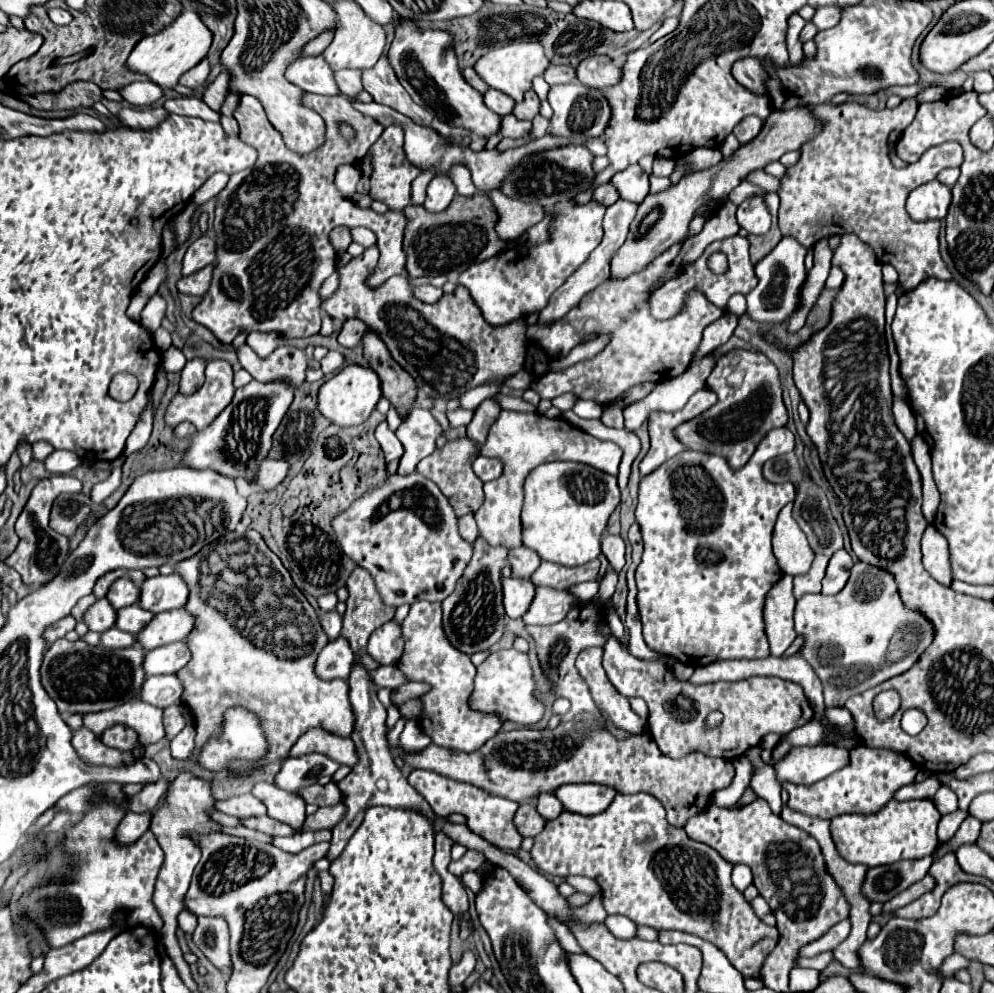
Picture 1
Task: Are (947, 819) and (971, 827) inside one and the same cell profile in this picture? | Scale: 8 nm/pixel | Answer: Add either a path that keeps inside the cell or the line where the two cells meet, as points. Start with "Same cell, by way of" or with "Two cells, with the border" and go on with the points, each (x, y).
Two cells, with the border (941, 843), (948, 843), (948, 840), (954, 837), (961, 823), (969, 815)

